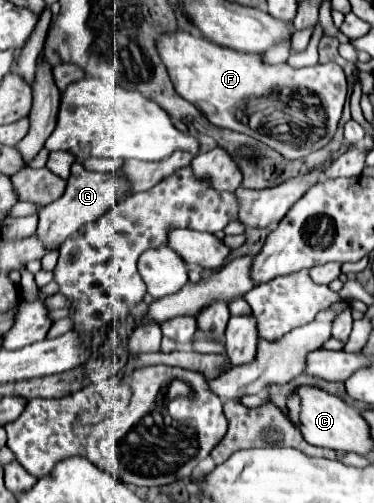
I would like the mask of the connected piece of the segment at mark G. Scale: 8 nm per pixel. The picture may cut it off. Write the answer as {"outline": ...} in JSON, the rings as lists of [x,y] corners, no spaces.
{"outline":[[[75,163],[71,167],[71,177],[67,179],[65,193],[57,201],[53,201],[51,205],[47,205],[39,211],[39,225],[37,225],[35,237],[43,243],[43,247],[47,251],[57,251],[69,235],[73,235],[85,223],[97,221],[113,205],[117,205],[121,199],[125,199],[127,193],[129,193],[129,181],[125,179],[125,175],[121,171],[93,173],[93,171],[87,171],[81,163]]]}

